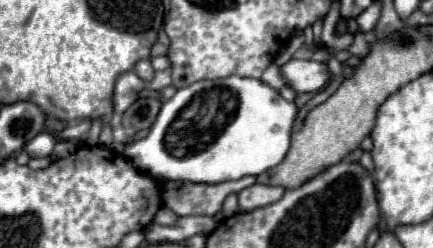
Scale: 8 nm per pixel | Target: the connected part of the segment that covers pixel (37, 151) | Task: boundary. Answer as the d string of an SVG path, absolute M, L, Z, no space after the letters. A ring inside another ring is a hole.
M39 133L35 139L31 139L25 145L25 151L29 153L29 157L49 157L53 147L57 143L57 137L53 133Z

